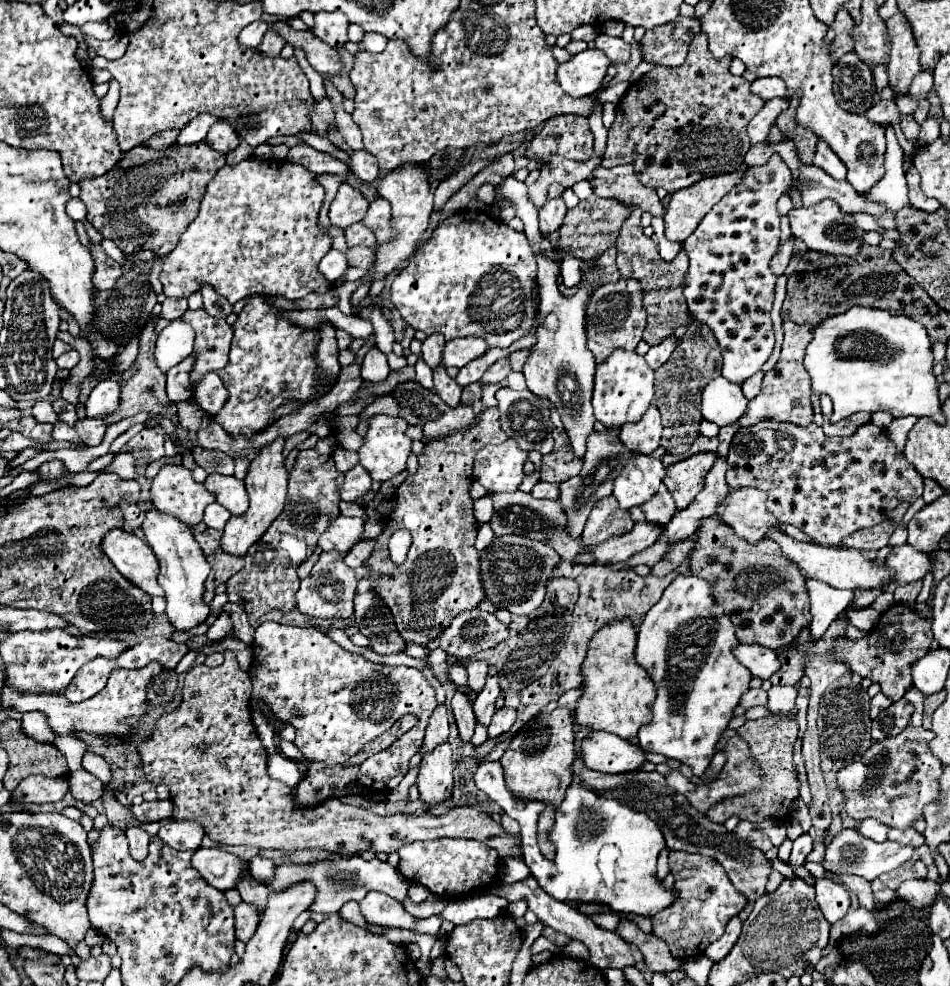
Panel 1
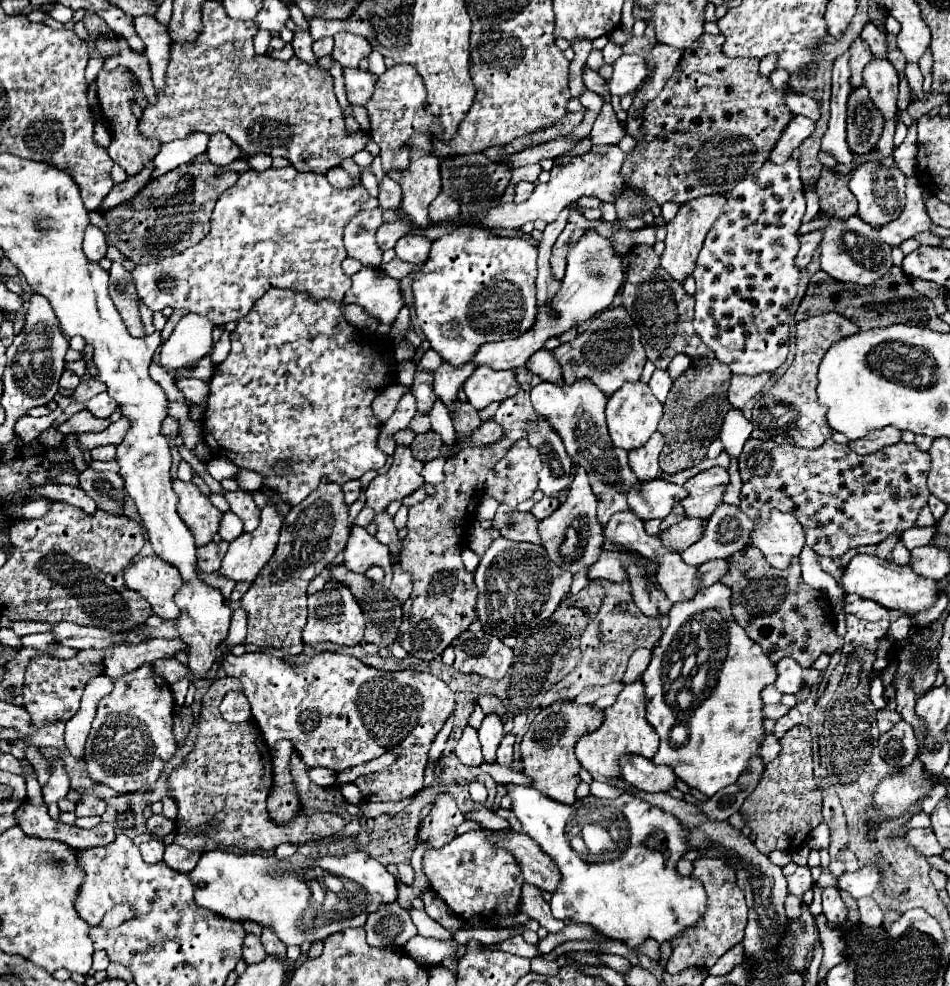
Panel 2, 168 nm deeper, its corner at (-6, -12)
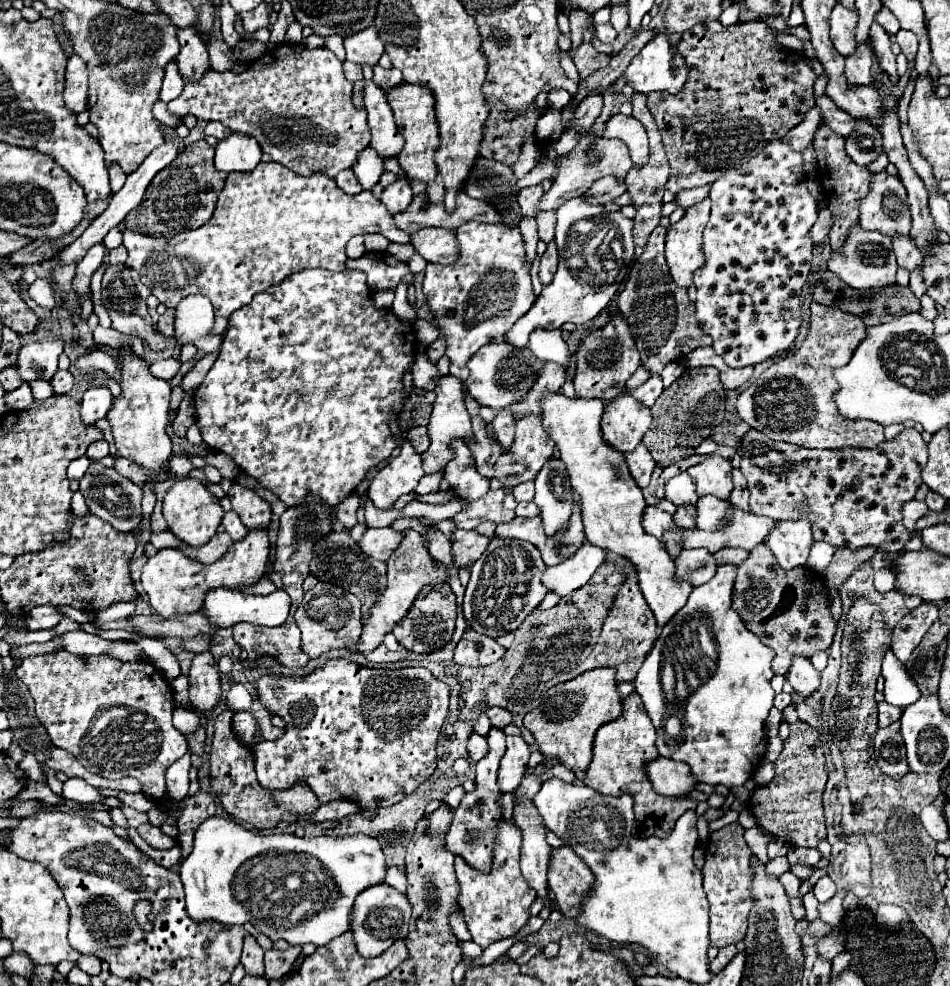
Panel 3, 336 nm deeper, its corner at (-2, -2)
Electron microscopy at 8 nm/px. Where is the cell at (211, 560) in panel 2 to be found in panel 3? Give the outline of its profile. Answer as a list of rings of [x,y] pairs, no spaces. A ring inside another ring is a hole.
[[[221,532],[221,534],[215,534],[203,548],[195,550],[195,558],[201,564],[213,564],[213,562],[221,560],[231,546],[233,546],[231,536],[227,536],[227,532]]]

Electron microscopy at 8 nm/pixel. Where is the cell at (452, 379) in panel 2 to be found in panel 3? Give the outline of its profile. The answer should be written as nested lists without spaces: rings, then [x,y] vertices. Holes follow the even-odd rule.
[[[443,376],[435,388],[437,400],[433,404],[433,412],[431,412],[431,420],[429,420],[429,438],[431,438],[431,446],[421,454],[423,456],[423,470],[425,474],[435,474],[445,470],[447,462],[455,458],[455,452],[451,450],[451,440],[459,438],[465,444],[473,442],[473,430],[471,430],[471,418],[469,412],[465,408],[463,402],[463,384],[461,380],[455,380],[455,376]]]

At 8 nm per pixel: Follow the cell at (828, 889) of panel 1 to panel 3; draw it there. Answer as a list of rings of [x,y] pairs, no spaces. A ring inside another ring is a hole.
[[[823,876],[823,878],[819,878],[819,882],[815,884],[815,898],[819,900],[819,902],[827,902],[827,900],[831,900],[833,896],[835,896],[835,892],[837,892],[837,888],[835,888],[835,882],[829,878],[829,876]]]

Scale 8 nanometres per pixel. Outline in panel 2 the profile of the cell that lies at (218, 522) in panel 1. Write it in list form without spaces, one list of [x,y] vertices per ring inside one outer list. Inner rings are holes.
[[[227,510],[221,518],[221,524],[219,524],[219,536],[227,542],[235,540],[239,534],[243,532],[243,522],[241,518],[237,518],[231,510]]]

